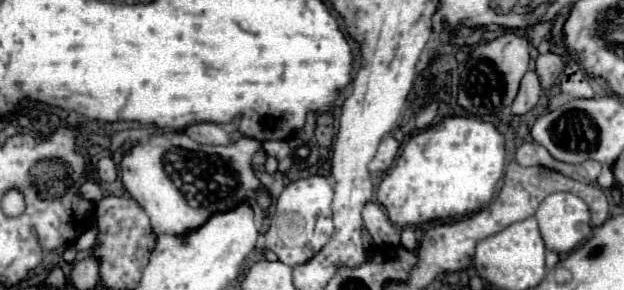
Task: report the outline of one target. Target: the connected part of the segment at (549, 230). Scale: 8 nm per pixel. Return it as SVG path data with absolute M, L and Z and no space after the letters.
M568 192L546 196L536 210L536 220L546 248L556 254L574 250L592 232L588 204Z

